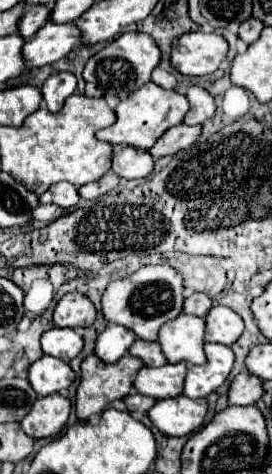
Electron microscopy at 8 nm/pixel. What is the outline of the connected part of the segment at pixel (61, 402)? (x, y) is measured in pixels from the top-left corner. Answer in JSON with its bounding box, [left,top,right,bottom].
[20,393,72,439]

